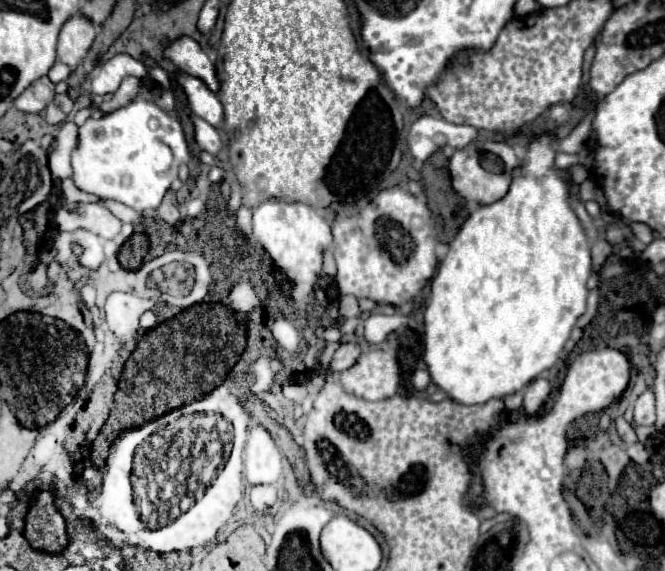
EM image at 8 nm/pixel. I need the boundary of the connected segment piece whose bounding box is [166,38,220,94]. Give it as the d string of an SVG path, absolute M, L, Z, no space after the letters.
M180 38L170 48L166 48L166 56L186 70L190 76L200 78L214 94L220 90L220 80L216 76L216 68L210 62L208 54L202 52L202 48L192 38Z

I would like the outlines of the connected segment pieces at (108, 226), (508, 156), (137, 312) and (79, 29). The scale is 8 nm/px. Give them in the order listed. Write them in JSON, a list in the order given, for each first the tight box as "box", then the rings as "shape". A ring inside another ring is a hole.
[{"box":[58,204,122,238],"shape":[[[78,204],[74,210],[60,210],[58,214],[60,230],[86,228],[102,238],[114,238],[120,232],[120,226],[122,222],[100,204]]]},{"box":[450,140,518,204],"shape":[[[474,140],[470,142],[468,146],[460,148],[460,150],[454,150],[452,158],[450,158],[450,178],[452,178],[452,188],[468,202],[474,202],[474,204],[490,204],[490,202],[496,202],[498,198],[502,198],[510,186],[510,170],[514,166],[518,166],[518,158],[514,154],[514,150],[506,144],[506,142],[490,142],[490,140]],[[482,152],[492,152],[496,156],[502,156],[502,162],[504,162],[504,172],[502,174],[494,174],[494,172],[488,172],[480,166],[480,154]]]},{"box":[106,292,150,342],"shape":[[[116,292],[106,300],[106,322],[110,330],[124,342],[134,340],[140,334],[138,318],[150,310],[150,302],[136,298],[134,294]]]},{"box":[58,14,96,66],"shape":[[[84,14],[70,16],[58,36],[58,60],[68,66],[78,66],[88,54],[96,38],[96,26]]]}]

